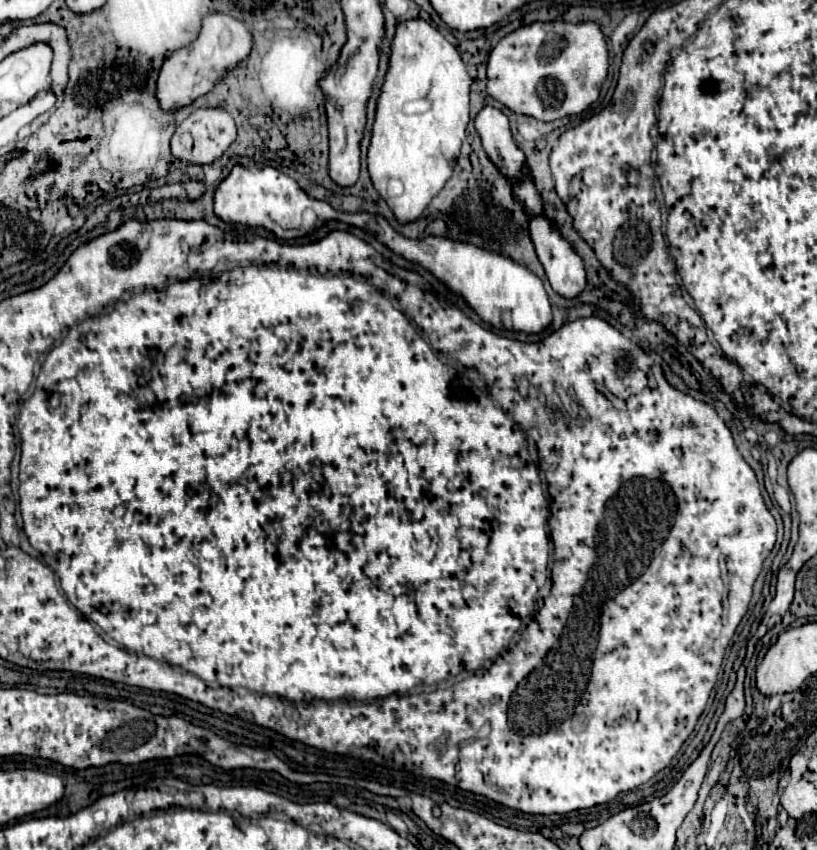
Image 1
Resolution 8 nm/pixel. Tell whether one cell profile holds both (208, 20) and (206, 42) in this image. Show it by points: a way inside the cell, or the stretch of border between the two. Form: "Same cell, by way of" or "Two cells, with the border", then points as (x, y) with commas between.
Same cell, by way of (208, 31)

